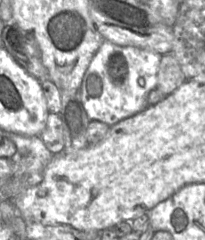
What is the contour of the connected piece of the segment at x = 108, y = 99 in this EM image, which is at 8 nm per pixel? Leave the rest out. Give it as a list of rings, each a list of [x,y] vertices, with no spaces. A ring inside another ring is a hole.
[[[104,41],[94,54],[79,88],[89,119],[111,127],[148,107],[147,98],[156,87],[162,56],[151,50]]]

